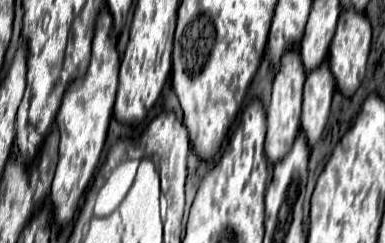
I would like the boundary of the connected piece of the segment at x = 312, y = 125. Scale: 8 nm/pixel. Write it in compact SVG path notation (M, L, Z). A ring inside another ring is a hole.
M323 63L321 67L307 73L301 129L307 137L309 147L313 147L321 139L321 135L327 127L333 91L335 91L335 79L333 79L333 73L329 71L327 63Z

